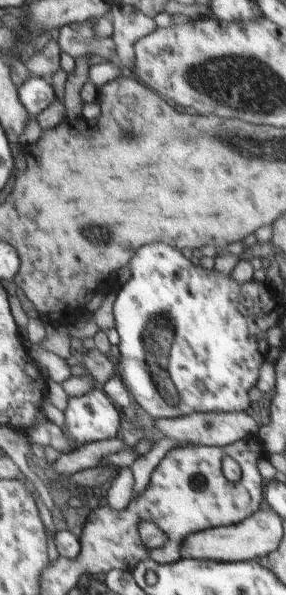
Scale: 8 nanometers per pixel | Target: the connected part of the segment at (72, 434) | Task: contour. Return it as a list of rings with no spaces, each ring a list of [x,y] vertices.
[[[96,389],[82,397],[70,397],[67,427],[62,428],[69,438],[84,444],[113,440],[125,427],[122,414],[105,390]]]

